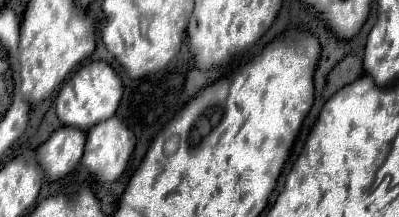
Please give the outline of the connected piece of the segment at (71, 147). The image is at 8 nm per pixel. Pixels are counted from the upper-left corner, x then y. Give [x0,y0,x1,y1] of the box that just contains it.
[35,126,85,180]

